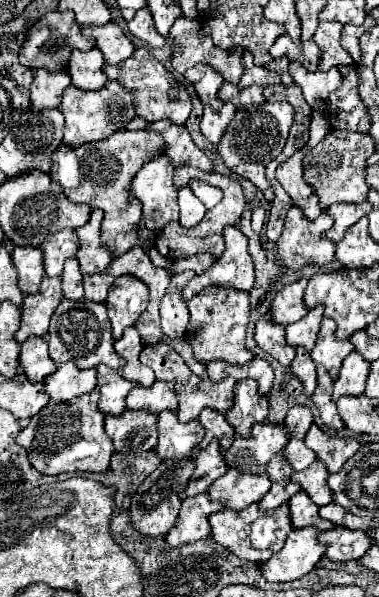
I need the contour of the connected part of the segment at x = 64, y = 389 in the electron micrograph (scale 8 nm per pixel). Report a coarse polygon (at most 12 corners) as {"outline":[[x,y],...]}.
{"outline":[[64,363],[44,379],[50,403],[64,403],[96,387],[94,369]]}

